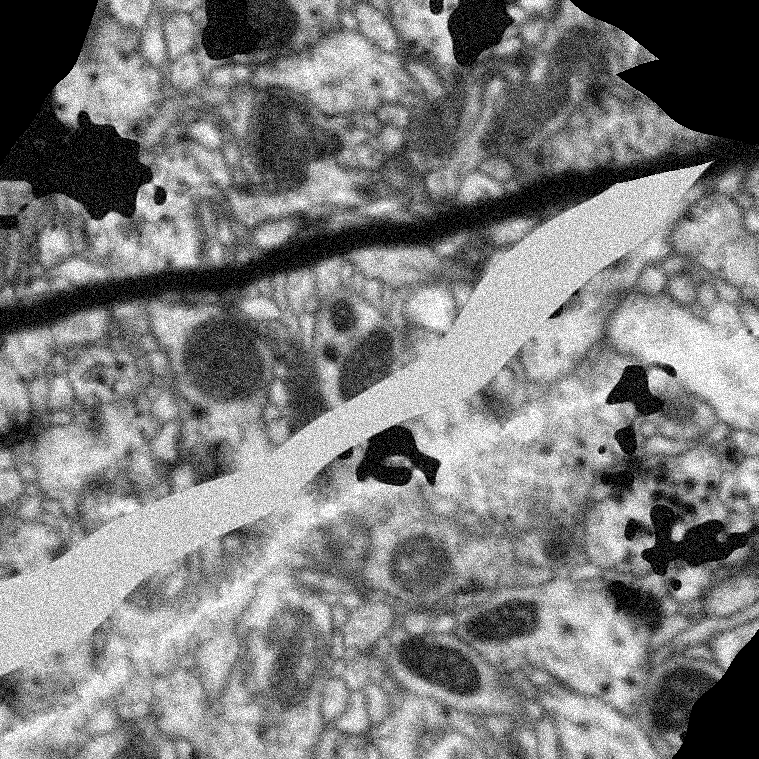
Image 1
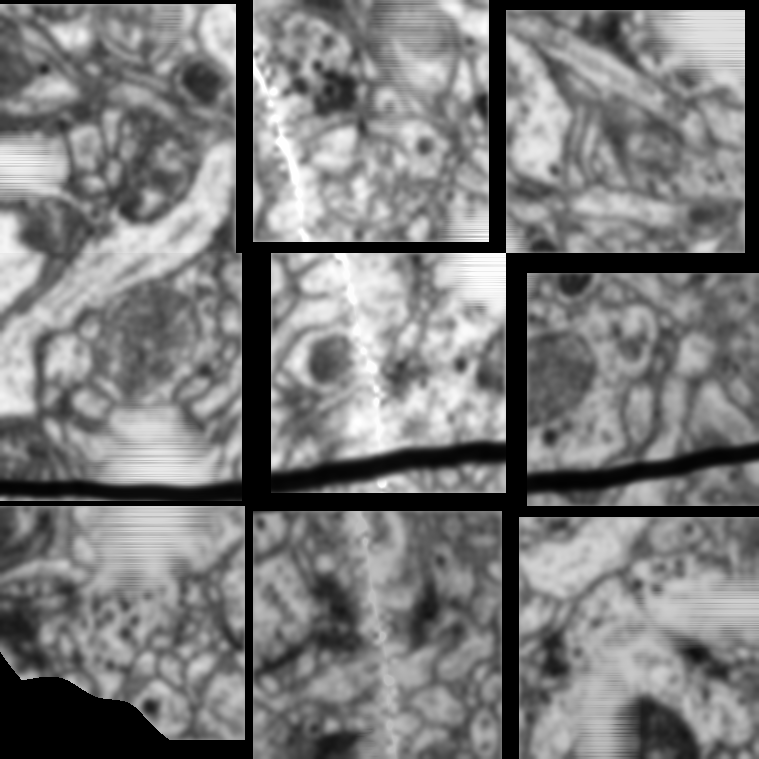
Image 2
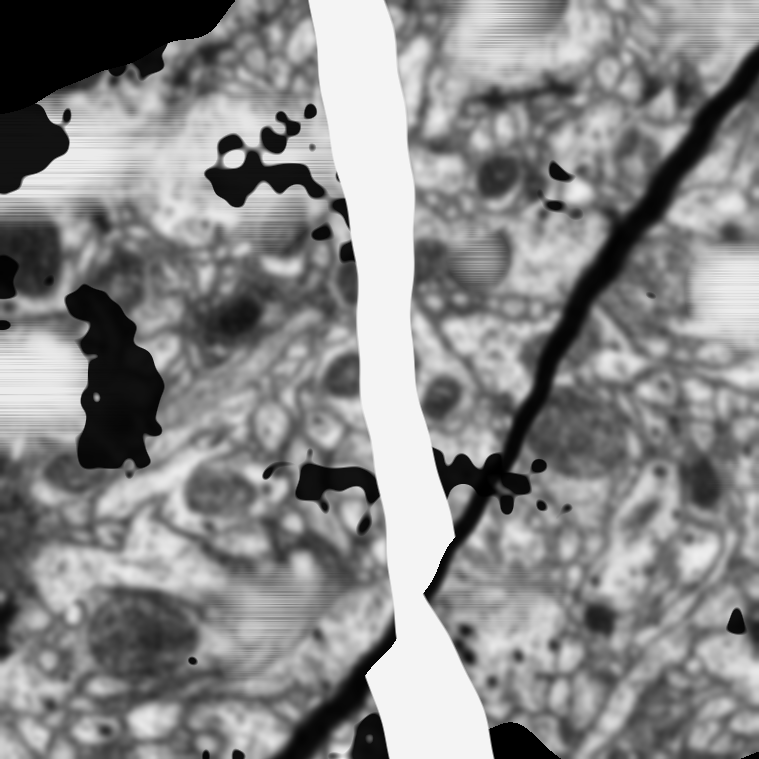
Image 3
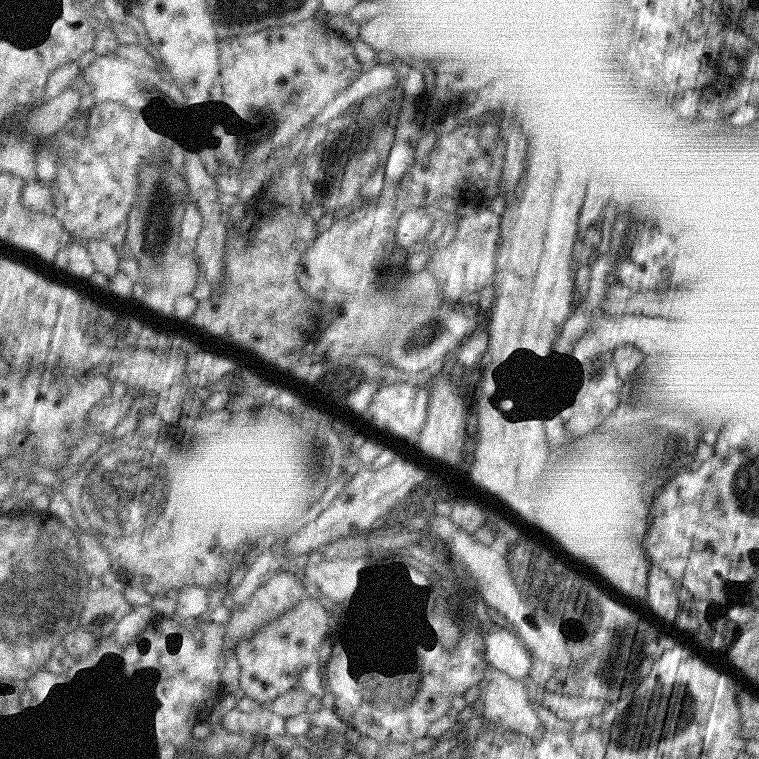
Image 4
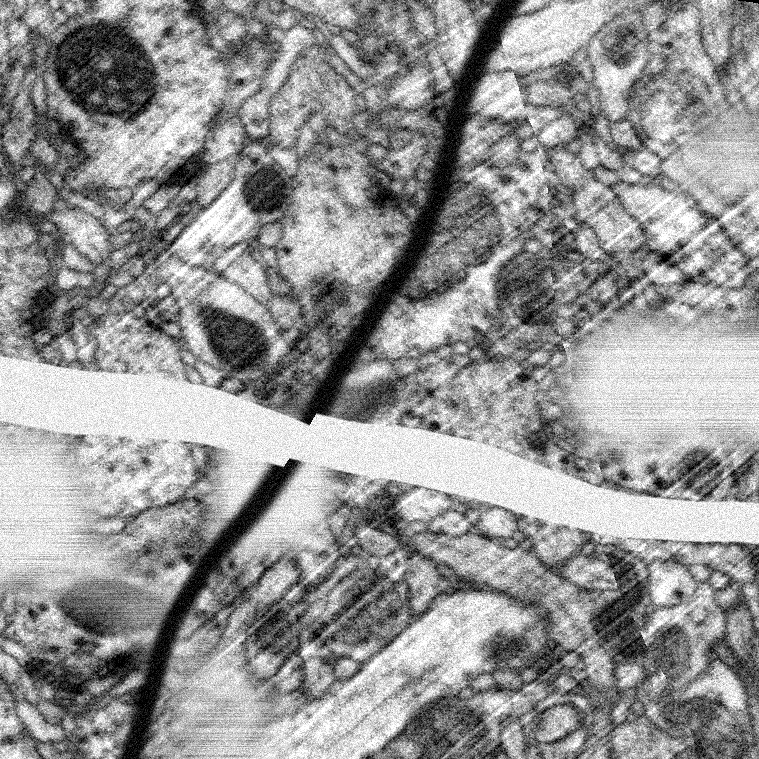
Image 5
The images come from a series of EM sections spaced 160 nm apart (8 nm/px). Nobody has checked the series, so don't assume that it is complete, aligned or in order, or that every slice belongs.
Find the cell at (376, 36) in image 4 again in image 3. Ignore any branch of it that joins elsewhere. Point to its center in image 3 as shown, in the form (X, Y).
(557, 702)

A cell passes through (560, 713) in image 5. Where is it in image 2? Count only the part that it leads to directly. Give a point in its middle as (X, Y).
(86, 151)

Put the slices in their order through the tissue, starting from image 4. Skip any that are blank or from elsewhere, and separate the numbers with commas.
4, 1, 3, 5, 2

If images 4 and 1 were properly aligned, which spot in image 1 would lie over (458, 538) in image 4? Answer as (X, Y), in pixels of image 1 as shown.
(239, 254)

